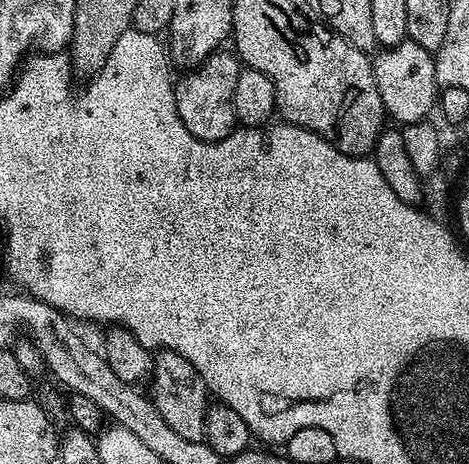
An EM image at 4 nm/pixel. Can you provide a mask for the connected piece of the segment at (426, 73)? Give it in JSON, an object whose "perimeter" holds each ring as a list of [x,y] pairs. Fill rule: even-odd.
{"perimeter":[[[409,40],[385,47],[379,58],[373,59],[374,83],[380,92],[383,111],[395,118],[395,123],[425,122],[436,110],[440,87],[436,80],[434,54]]]}

